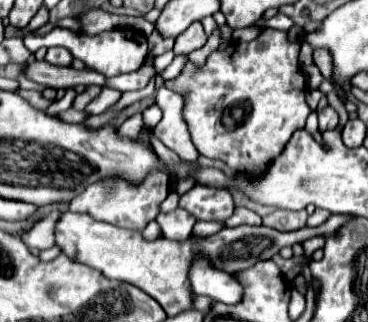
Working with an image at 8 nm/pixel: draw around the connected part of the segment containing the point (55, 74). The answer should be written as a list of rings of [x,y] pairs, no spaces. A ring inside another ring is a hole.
[[[31,62],[31,64],[27,64],[27,76],[31,80],[43,84],[43,86],[49,86],[49,88],[75,88],[79,84],[105,88],[105,82],[107,82],[107,78],[101,72],[95,72],[95,70],[73,70],[73,68],[53,66],[53,64],[47,64],[47,62]]]

